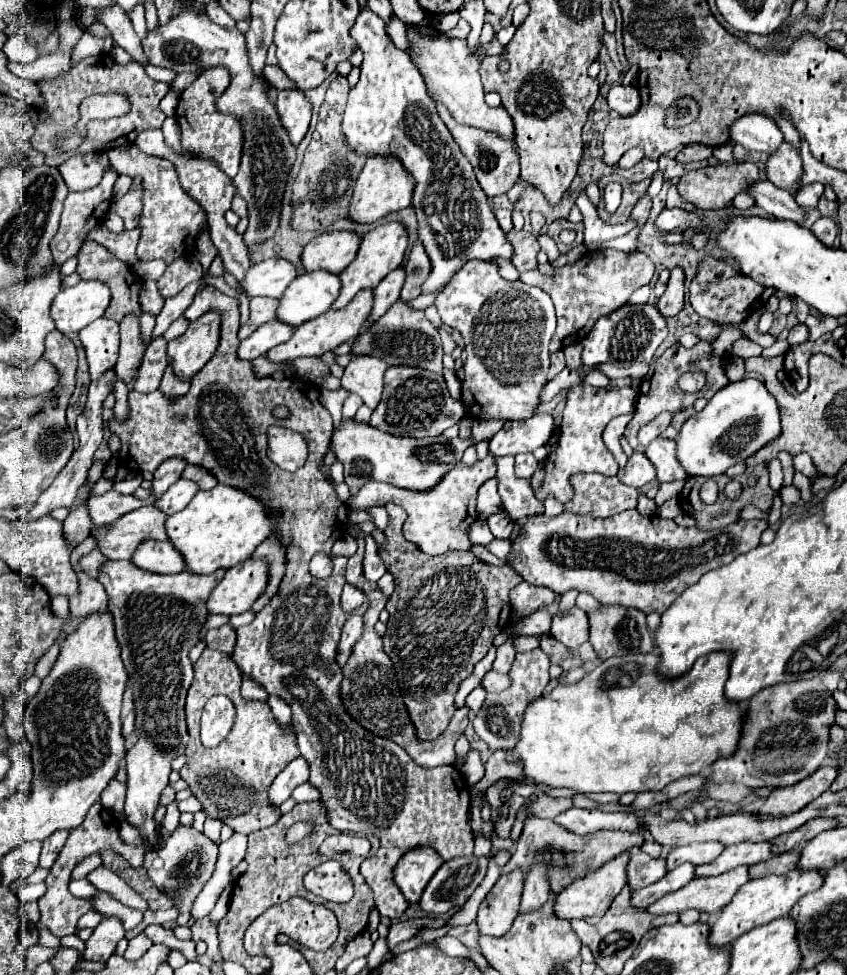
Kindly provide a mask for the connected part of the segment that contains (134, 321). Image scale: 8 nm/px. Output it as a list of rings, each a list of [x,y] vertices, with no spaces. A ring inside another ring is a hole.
[[[126,314],[124,322],[120,322],[120,356],[116,362],[116,374],[126,386],[132,386],[144,350],[146,342],[142,340],[138,314]]]

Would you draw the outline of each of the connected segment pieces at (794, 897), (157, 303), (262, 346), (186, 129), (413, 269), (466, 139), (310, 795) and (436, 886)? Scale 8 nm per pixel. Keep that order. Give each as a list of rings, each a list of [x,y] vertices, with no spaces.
[[[792,870],[786,876],[764,876],[764,878],[756,878],[756,880],[748,880],[738,892],[736,898],[722,908],[722,912],[716,918],[716,924],[712,922],[710,926],[710,944],[714,946],[724,946],[724,944],[732,944],[736,942],[736,938],[740,938],[744,932],[768,924],[774,918],[786,916],[792,912],[792,906],[796,906],[796,902],[812,892],[820,888],[820,882],[824,882],[824,872],[822,870]]]
[[[154,280],[144,282],[144,286],[140,290],[140,306],[142,306],[142,310],[148,310],[148,312],[152,312],[156,316],[158,310],[162,308],[162,304],[164,304],[164,300],[160,298],[160,290],[156,290],[156,282]]]
[[[276,320],[266,322],[266,324],[258,326],[258,330],[252,336],[248,336],[246,340],[240,342],[238,356],[248,358],[248,360],[264,356],[276,344],[286,342],[292,336],[292,330],[296,330],[296,328],[294,326],[284,326],[284,322],[276,322]]]
[[[226,68],[206,70],[200,78],[196,78],[188,88],[182,90],[180,102],[176,108],[176,118],[182,122],[186,118],[186,122],[188,122],[188,126],[180,126],[182,146],[188,152],[192,152],[194,156],[216,160],[228,176],[234,176],[240,166],[240,152],[242,152],[240,122],[236,122],[236,118],[232,118],[232,116],[218,114],[214,108],[214,100],[228,88],[228,84],[230,84],[230,74]]]
[[[418,242],[412,248],[412,252],[408,256],[408,262],[406,262],[406,284],[402,288],[400,300],[404,300],[404,302],[414,300],[420,294],[420,286],[422,286],[428,272],[430,272],[428,254],[426,254],[424,246]]]
[[[438,106],[438,114],[440,118],[444,120],[444,124],[448,126],[450,134],[454,136],[456,144],[460,146],[460,150],[464,152],[464,156],[470,160],[470,164],[474,166],[474,174],[478,178],[478,184],[482,186],[484,194],[488,196],[496,196],[496,194],[504,194],[508,192],[514,182],[518,180],[520,176],[520,158],[514,150],[514,146],[502,138],[498,138],[496,134],[492,132],[484,132],[484,130],[478,130],[478,128],[472,128],[472,126],[462,126],[458,124],[444,106]]]
[[[306,782],[306,784],[300,784],[294,792],[292,792],[292,798],[300,804],[300,802],[310,802],[310,800],[318,800],[320,798],[320,794],[318,794],[318,790],[310,784],[310,782]]]
[[[466,856],[466,858],[452,858],[444,862],[418,902],[424,912],[446,914],[448,910],[466,904],[478,884],[484,880],[488,868],[488,858],[482,856]]]

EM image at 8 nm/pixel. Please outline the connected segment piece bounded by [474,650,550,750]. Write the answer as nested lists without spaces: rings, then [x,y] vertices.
[[[542,650],[516,654],[514,664],[510,668],[512,686],[506,692],[502,692],[502,694],[488,694],[482,710],[474,718],[474,730],[492,750],[506,750],[506,748],[516,746],[516,742],[520,740],[518,736],[520,736],[524,710],[536,698],[540,698],[540,694],[544,692],[544,688],[546,688],[546,684],[550,680],[548,668],[550,668],[550,660],[548,660],[548,656]]]

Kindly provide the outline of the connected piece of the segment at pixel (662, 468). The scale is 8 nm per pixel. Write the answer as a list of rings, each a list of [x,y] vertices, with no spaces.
[[[656,438],[648,448],[646,456],[654,464],[658,472],[658,482],[674,482],[674,480],[686,480],[688,474],[676,460],[676,442],[668,438]]]

